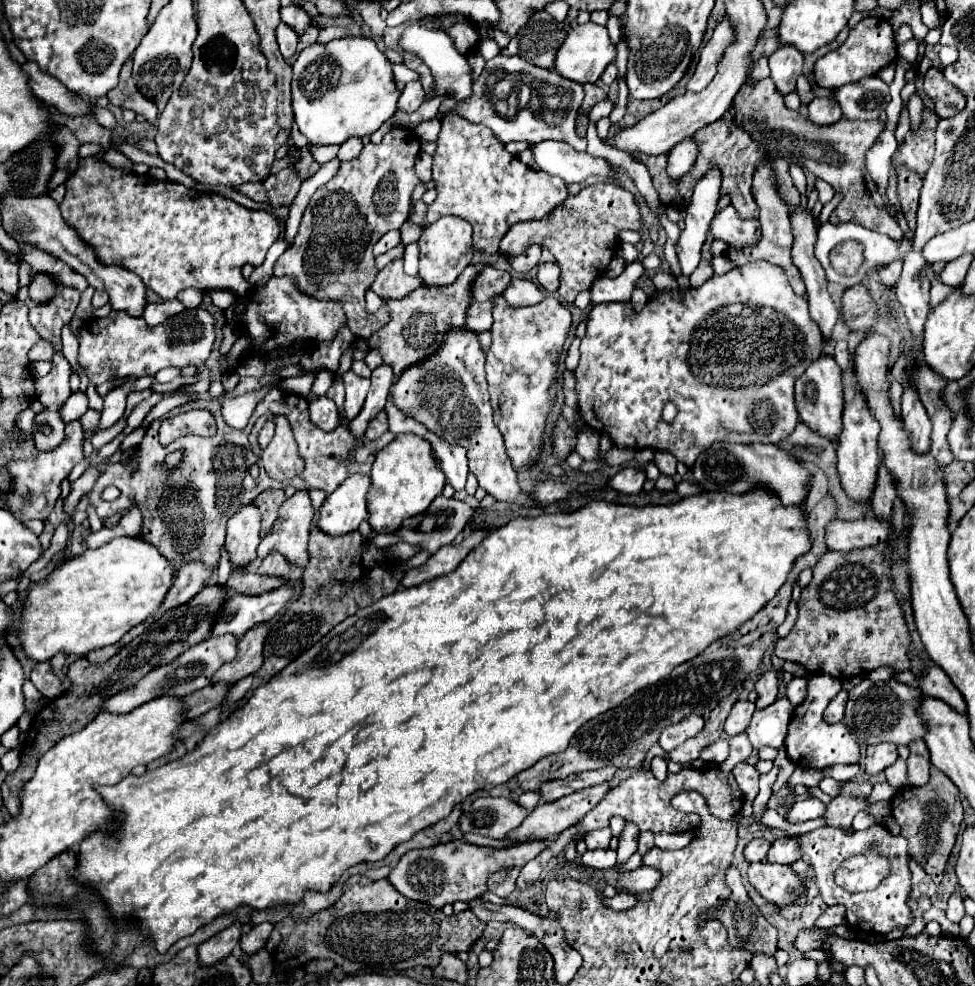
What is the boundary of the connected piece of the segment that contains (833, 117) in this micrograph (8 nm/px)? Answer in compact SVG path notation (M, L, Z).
M815 98L809 104L809 120L813 124L835 124L841 120L841 108L833 98Z

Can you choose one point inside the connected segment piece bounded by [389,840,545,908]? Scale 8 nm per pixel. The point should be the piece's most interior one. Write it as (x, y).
(441, 875)

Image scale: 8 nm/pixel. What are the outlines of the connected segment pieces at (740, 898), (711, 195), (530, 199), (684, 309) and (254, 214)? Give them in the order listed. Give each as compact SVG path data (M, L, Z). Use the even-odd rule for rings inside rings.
M731 866L729 872L727 872L727 884L731 888L731 902L721 912L717 912L717 918L725 924L725 928L729 932L729 944L733 948L743 948L743 950L747 950L751 954L759 952L759 954L775 956L775 952L779 948L777 946L777 930L775 930L775 926L771 926L765 920L765 916L759 912L759 908L747 896L747 890L745 890L745 886L741 882L741 874L739 874L739 870L735 866Z
M713 166L697 180L693 188L693 196L687 204L685 230L681 232L681 238L677 244L681 273L685 276L689 276L699 264L701 246L707 238L709 222L715 216L719 198L721 198L721 170Z
M447 112L441 118L441 132L437 138L437 150L433 154L433 180L437 198L427 208L425 222L433 224L435 220L447 214L467 220L473 226L473 248L485 256L491 256L499 250L501 238L513 224L545 216L547 212L557 208L557 204L561 204L569 194L561 178L551 176L543 170L531 170L527 164L519 160L519 156L509 154L505 146L493 136L493 132L489 132L489 128L485 128L483 124L471 124L457 112Z
M753 262L745 264L739 268L729 270L723 276L713 276L709 278L701 288L689 288L689 290L671 290L671 292L657 292L641 312L635 312L631 304L627 302L611 302L611 304L599 304L597 308L591 308L589 312L589 322L587 322L587 334L581 340L581 360L575 370L577 376L577 394L579 394L579 412L583 422L587 422L593 430L607 432L617 446L627 446L627 448L659 448L659 450L669 450L677 460L685 462L689 468L693 466L693 460L709 448L709 444L727 440L727 442L739 442L739 436L749 434L749 442L781 442L785 440L795 424L799 422L799 414L795 408L795 398L793 398L793 384L801 372L817 358L823 350L823 336L813 318L809 316L807 300L797 296L787 280L787 274L781 266L769 264L769 262ZM785 344L799 344L799 350L795 354L793 350L793 362L785 364ZM667 402L673 402L677 406L677 416L671 424L663 422L661 410Z
M83 158L73 176L65 182L67 194L59 204L63 218L73 224L79 236L95 246L97 258L103 264L117 264L143 278L163 300L173 300L179 290L231 290L237 296L247 296L251 284L243 278L241 268L245 264L259 266L265 260L269 246L279 236L277 220L267 210L251 210L219 194L201 194L193 188L171 180L155 180L145 174L127 174L123 170L111 168L101 158Z

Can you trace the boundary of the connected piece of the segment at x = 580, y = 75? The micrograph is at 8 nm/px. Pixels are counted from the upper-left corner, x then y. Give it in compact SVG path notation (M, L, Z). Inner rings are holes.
M587 22L587 24L579 24L579 26L569 30L569 36L565 38L565 42L561 44L561 48L557 52L555 70L561 76L565 76L565 78L569 78L573 82L579 82L579 84L597 82L601 78L603 70L615 60L615 56L617 56L617 50L615 50L615 44L609 38L607 26Z

